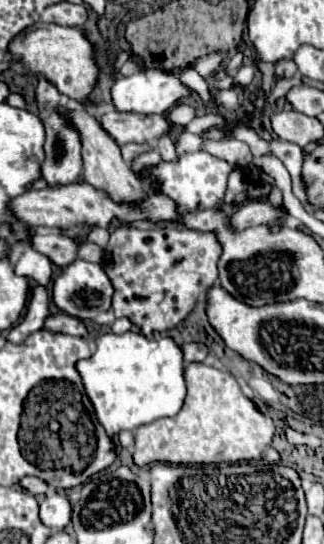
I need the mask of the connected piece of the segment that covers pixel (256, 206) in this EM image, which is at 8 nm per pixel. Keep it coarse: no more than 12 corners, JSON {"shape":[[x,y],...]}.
{"shape":[[254,199],[232,215],[236,229],[286,219],[284,205]]}

